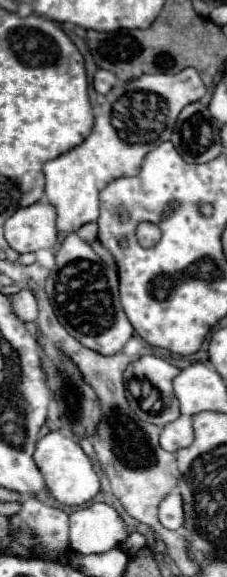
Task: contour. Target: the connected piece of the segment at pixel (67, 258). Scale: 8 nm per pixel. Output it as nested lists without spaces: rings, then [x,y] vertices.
[[[67,234],[65,242],[57,250],[57,266],[49,274],[45,290],[55,308],[59,322],[65,330],[77,338],[85,348],[111,356],[123,350],[127,340],[133,336],[133,326],[127,320],[119,302],[119,278],[93,248],[83,242],[77,234]]]

